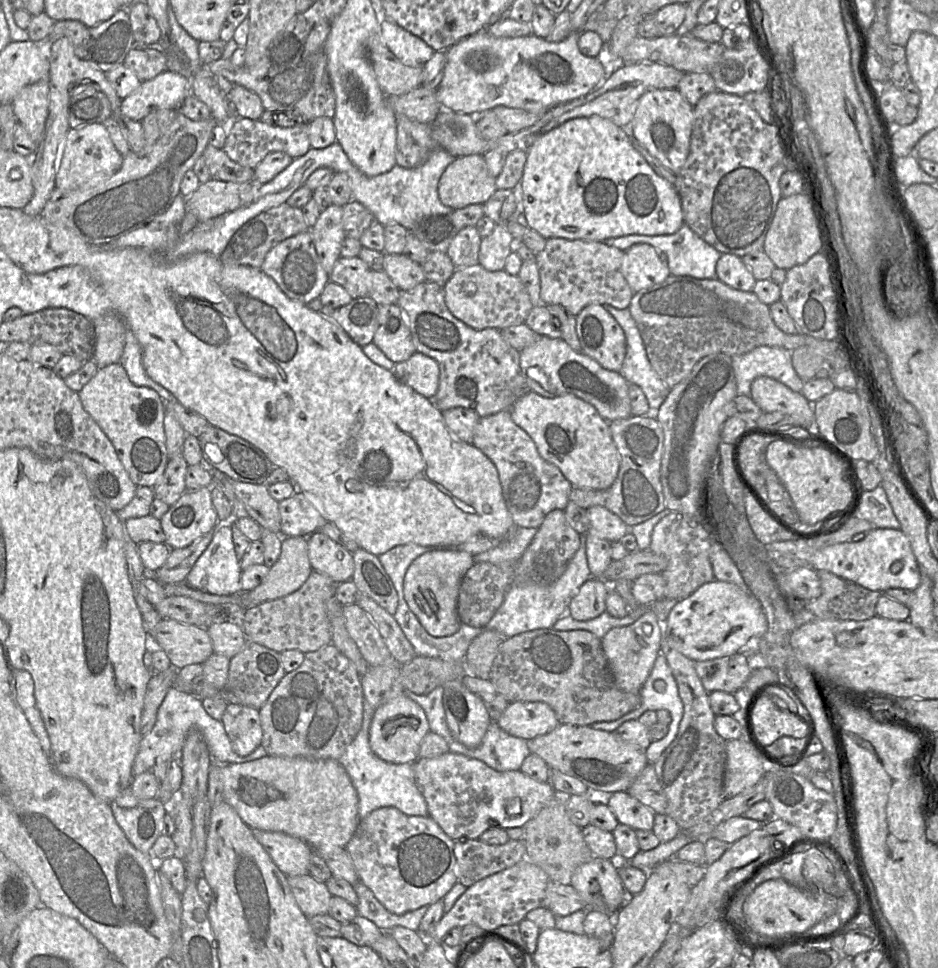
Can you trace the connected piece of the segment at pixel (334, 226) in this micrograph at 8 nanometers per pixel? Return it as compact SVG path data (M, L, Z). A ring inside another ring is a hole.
M330 204L321 212L311 228L315 249L324 270L331 274L341 257L340 250L346 238L342 225L343 207Z

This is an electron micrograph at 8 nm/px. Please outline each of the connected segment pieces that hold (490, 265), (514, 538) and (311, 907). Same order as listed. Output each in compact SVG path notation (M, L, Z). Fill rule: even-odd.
M506 223L496 224L492 233L481 240L478 263L488 271L505 270L506 259L514 251L515 242Z
M515 527L505 539L498 543L497 546L474 555L474 562L517 562L531 543L536 532L536 528Z
M310 874L287 876L287 879L297 904L308 918L329 912L329 904L332 894L328 890L325 882L316 880Z

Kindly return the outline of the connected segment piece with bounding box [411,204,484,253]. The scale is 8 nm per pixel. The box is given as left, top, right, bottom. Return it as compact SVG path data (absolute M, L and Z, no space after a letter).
M472 204L449 214L424 217L411 230L430 252L444 252L456 236L467 226L476 226L484 216L483 204Z

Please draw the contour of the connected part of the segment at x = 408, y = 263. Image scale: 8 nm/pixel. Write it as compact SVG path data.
M385 253L383 271L401 291L408 291L426 281L422 265L404 254Z

